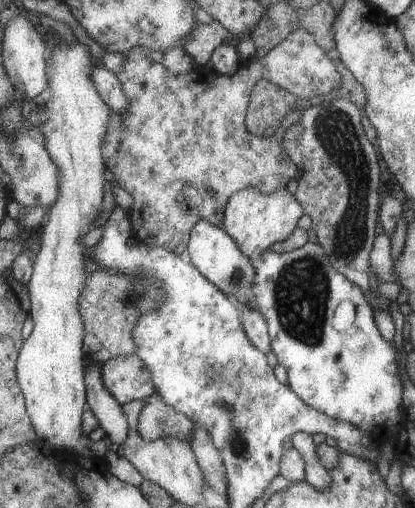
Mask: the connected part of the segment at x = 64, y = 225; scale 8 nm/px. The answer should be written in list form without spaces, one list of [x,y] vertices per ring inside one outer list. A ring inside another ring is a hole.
[[[62,41],[60,45],[57,45],[55,42],[52,43],[52,50],[50,53],[50,64],[51,64],[51,85],[48,91],[48,94],[44,96],[46,102],[46,109],[48,113],[43,116],[44,125],[45,125],[45,135],[47,135],[47,139],[49,139],[49,151],[53,153],[53,159],[57,161],[57,165],[61,167],[61,199],[59,199],[59,203],[52,210],[49,211],[49,220],[43,226],[40,236],[42,240],[42,248],[38,254],[36,263],[35,263],[35,273],[34,277],[31,281],[31,284],[28,286],[31,289],[32,301],[33,301],[33,309],[32,309],[32,317],[34,320],[35,329],[34,332],[30,335],[28,340],[25,343],[25,347],[23,347],[19,363],[18,363],[18,373],[19,380],[21,381],[21,387],[23,387],[25,396],[28,400],[28,411],[32,416],[32,423],[36,428],[37,434],[40,439],[47,443],[49,446],[53,448],[57,448],[58,450],[67,450],[74,454],[74,456],[80,457],[95,457],[95,453],[89,447],[87,447],[87,439],[89,440],[89,433],[85,431],[85,409],[89,405],[88,404],[88,367],[89,367],[89,359],[85,353],[85,317],[83,313],[81,313],[81,299],[83,298],[83,291],[85,291],[85,287],[88,287],[88,280],[91,275],[89,271],[87,271],[87,259],[89,258],[87,255],[87,245],[85,243],[81,243],[81,237],[83,235],[89,235],[91,231],[95,228],[95,223],[99,221],[103,210],[103,203],[105,203],[105,193],[107,193],[107,177],[105,177],[105,173],[107,173],[108,164],[105,163],[105,153],[104,153],[104,144],[105,137],[108,135],[109,123],[112,122],[112,114],[113,110],[108,105],[107,101],[103,99],[100,95],[100,92],[97,91],[97,85],[95,81],[93,81],[93,69],[95,69],[98,60],[94,59],[93,55],[91,55],[91,51],[87,45],[83,45],[83,43],[75,43],[71,45],[71,43],[65,43]]]

